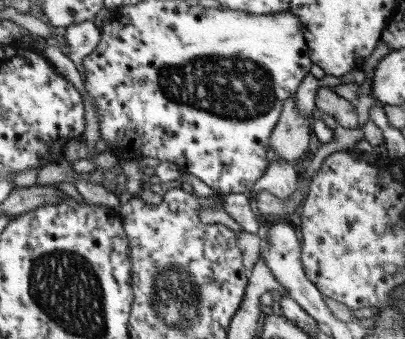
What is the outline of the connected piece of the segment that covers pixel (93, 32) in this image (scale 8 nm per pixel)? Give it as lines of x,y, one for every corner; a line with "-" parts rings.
92,20
70,24
63,30
63,38
68,47
69,58
76,66
82,82
84,82
86,72
81,62
88,53
95,49
97,42
100,41
100,30

